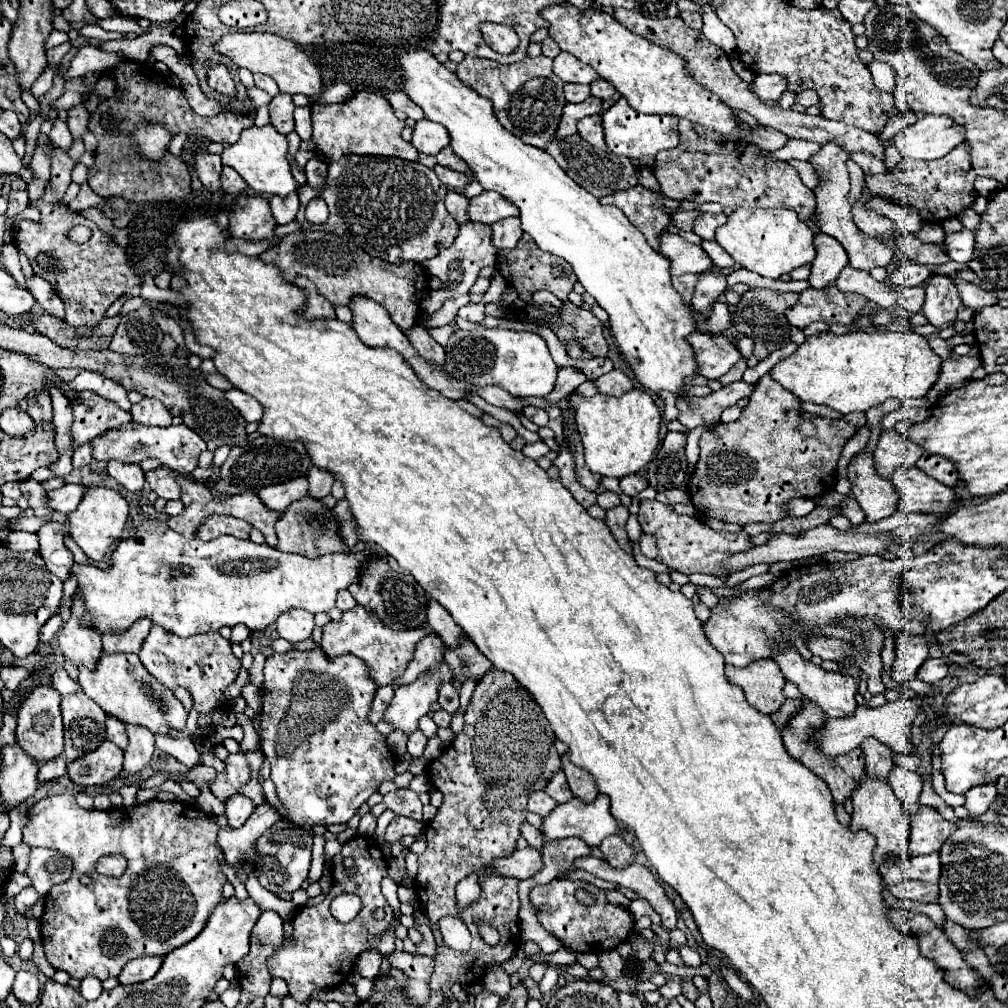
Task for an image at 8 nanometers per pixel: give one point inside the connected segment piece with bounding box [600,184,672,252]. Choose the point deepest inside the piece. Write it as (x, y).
(646, 209)

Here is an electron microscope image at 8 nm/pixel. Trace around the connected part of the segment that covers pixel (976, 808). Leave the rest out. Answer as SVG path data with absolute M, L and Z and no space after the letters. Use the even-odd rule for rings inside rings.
M988 782L986 784L980 784L980 786L974 786L964 794L966 796L966 804L964 808L968 810L970 816L980 816L984 814L990 804L996 800L998 795L997 782Z

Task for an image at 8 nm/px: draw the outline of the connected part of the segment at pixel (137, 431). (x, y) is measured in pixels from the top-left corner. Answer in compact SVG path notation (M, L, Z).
M128 422L116 430L108 430L106 434L92 440L94 458L96 460L120 460L120 462L142 462L146 458L156 458L162 466L168 466L176 472L192 472L198 466L200 452L206 450L204 440L190 430L188 426L168 426L168 428L152 428L136 422Z

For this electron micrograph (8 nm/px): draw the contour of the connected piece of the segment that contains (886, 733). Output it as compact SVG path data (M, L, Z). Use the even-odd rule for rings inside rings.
M900 696L896 702L886 702L880 708L858 706L856 712L852 716L848 716L848 718L828 718L824 728L814 732L814 738L816 738L818 746L822 748L822 752L826 756L846 754L852 748L860 746L862 740L868 738L868 736L878 738L882 744L892 748L896 754L910 754L914 750L914 744L912 744L912 722L914 722L918 712L920 712L920 702L910 698L910 696Z

